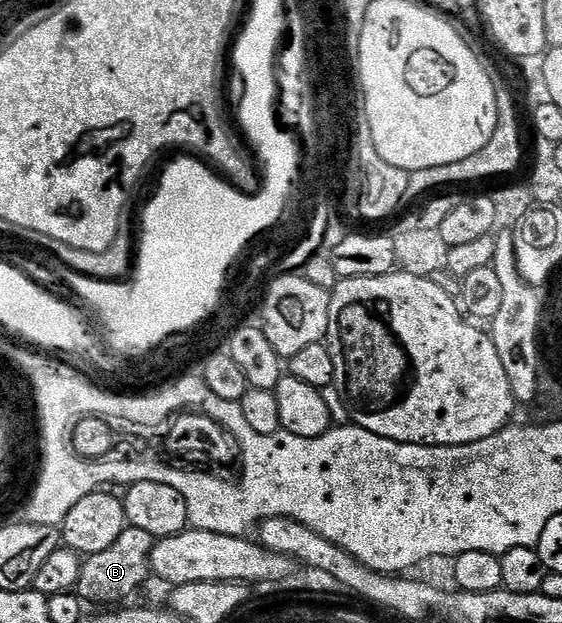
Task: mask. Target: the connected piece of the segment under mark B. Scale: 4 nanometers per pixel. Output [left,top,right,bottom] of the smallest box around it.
[76,526,156,606]

